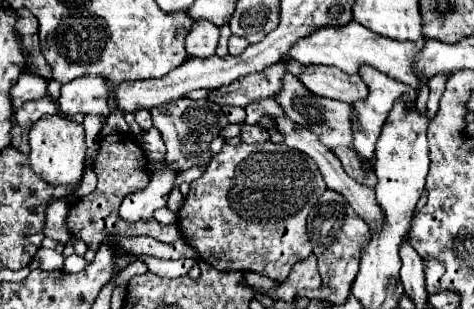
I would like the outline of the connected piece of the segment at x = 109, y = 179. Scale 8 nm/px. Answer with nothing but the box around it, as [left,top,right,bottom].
[66,134,150,250]

